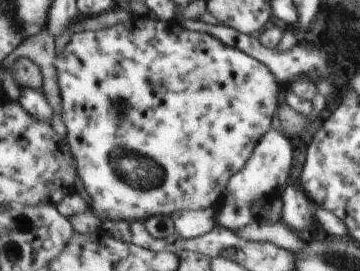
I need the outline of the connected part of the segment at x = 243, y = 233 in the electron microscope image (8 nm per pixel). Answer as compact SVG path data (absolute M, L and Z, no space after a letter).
M253 220L235 232L242 240L257 243L270 243L274 247L287 250L289 253L301 251L304 242L300 241L286 226L279 223L261 224Z

